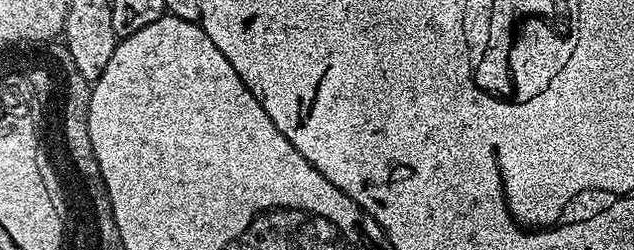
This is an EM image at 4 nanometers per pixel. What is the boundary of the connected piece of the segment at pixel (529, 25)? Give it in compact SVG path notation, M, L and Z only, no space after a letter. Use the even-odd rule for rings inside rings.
M542 16L526 18L518 26L509 51L509 67L511 68L511 84L514 105L531 105L535 97L543 97L547 89L551 89L551 81L571 65L571 57L575 57L575 49L579 49L581 31L575 27L569 33L554 29Z

